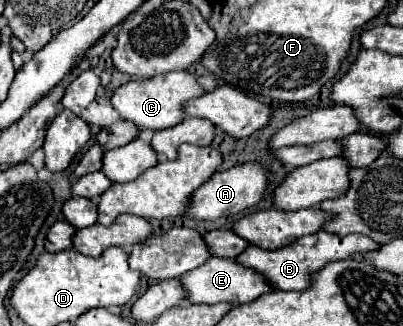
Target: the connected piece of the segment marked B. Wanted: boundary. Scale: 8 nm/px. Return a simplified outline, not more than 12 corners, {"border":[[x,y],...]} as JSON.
{"border":[[319,231],[235,261],[279,291],[303,291],[325,263],[379,245],[365,235]]}

